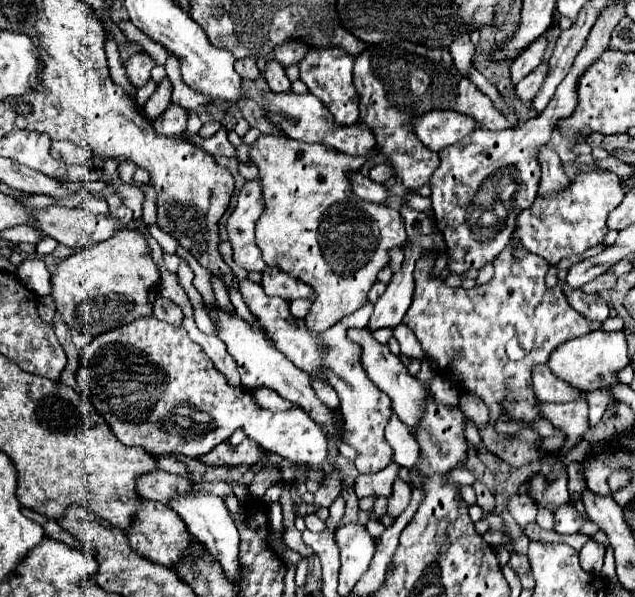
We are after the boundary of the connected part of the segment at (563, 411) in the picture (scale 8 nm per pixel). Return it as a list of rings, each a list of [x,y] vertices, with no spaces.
[[[577,400],[577,402],[567,402],[567,404],[553,404],[553,402],[537,402],[539,410],[543,416],[551,420],[555,428],[561,428],[567,434],[567,444],[561,452],[561,456],[577,444],[577,438],[583,436],[589,428],[587,422],[587,402]]]

